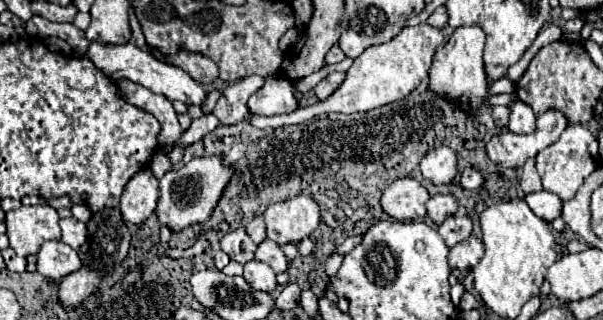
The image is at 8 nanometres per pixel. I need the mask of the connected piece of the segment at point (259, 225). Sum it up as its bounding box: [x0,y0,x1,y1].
[247,217,265,245]

